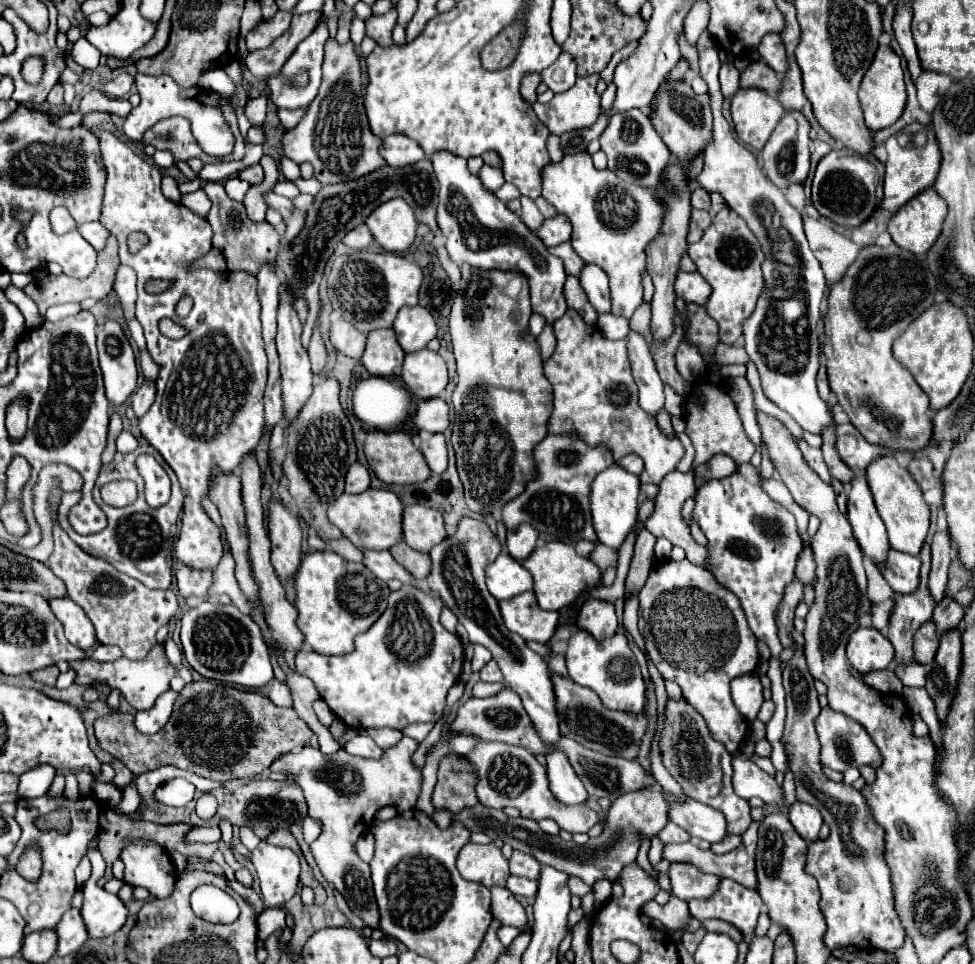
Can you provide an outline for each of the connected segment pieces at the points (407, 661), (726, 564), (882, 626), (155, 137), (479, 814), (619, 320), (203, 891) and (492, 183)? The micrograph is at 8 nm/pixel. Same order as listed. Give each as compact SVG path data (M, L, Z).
M402 585L402 589L390 593L388 607L380 615L380 619L366 633L360 633L354 639L356 647L352 653L326 657L314 651L300 649L296 653L296 671L314 681L320 697L348 727L390 727L402 731L412 723L436 723L442 717L448 689L460 677L460 639L454 633L444 631L444 627L440 625L442 605L444 603L440 597L416 587Z
M752 463L738 465L738 469L724 479L710 479L700 485L696 489L692 517L708 539L708 551L716 579L740 599L752 633L756 635L756 639L766 641L770 647L767 676L771 681L776 713L766 723L766 739L772 745L770 759L774 767L784 773L786 753L782 733L786 721L786 692L780 668L780 653L784 647L776 635L774 613L782 599L784 587L794 579L796 559L802 551L802 539L796 529L796 519L780 503L770 499L770 495L762 489L760 471Z
M886 599L878 605L872 605L872 627L886 633L888 631L888 625L890 625L890 615L892 615L892 609L894 609L894 599Z
M183 117L162 119L160 123L156 123L152 129L148 129L144 133L142 143L154 145L156 149L168 149L168 151L172 151L174 157L176 157L176 161L178 159L188 161L190 157L198 157L202 163L222 161L222 159L206 157L200 151L196 139L192 137L190 122Z
M642 789L642 791L634 791L634 793L626 793L626 795L618 797L608 811L604 831L598 837L590 839L586 845L578 845L574 841L566 843L560 835L552 837L552 835L544 833L538 827L538 823L532 819L524 819L524 817L510 819L502 811L488 809L484 805L476 805L476 809L464 809L462 813L454 815L454 819L460 819L474 833L482 831L490 839L500 839L504 843L510 841L510 845L514 849L522 849L522 851L534 855L542 865L556 867L558 871L580 877L586 885L594 885L600 879L610 879L610 881L616 879L626 865L636 861L642 837L652 839L666 827L668 803L660 789Z
M608 313L598 319L598 329L602 331L604 337L608 337L612 341L624 339L628 333L628 321L624 317L614 317L612 313Z
M200 885L198 889L194 889L190 903L192 903L192 911L208 923L228 925L234 923L240 915L236 901L226 891L214 885Z
M484 165L480 169L480 175L478 175L484 183L484 187L488 187L490 191L498 191L502 185L504 185L504 175L502 175L502 169L498 167L490 167L490 165Z

